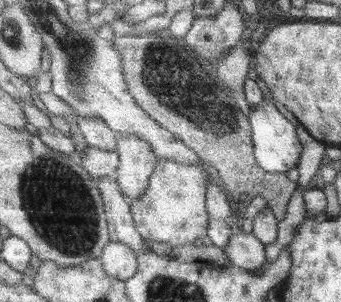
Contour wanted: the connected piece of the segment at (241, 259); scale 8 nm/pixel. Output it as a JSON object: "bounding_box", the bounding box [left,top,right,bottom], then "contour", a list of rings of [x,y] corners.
{"bounding_box":[222,232,266,271],"contour":[[[232,232],[222,250],[230,265],[251,271],[266,262],[263,247],[251,233]]]}

